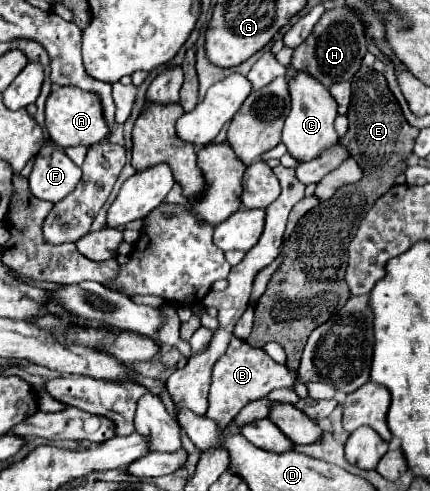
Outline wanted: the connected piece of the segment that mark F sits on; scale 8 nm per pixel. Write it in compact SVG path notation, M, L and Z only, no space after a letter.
M45 143L37 153L29 175L29 189L37 199L57 203L65 199L81 181L81 169L53 143Z

